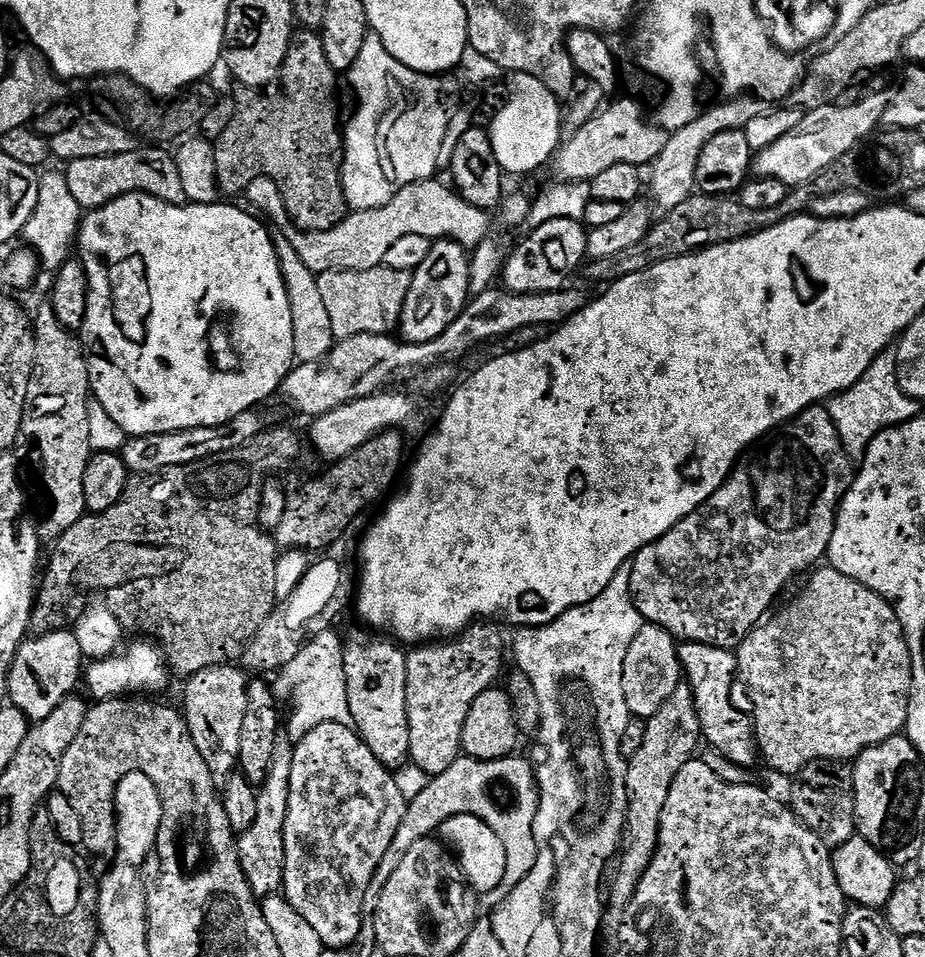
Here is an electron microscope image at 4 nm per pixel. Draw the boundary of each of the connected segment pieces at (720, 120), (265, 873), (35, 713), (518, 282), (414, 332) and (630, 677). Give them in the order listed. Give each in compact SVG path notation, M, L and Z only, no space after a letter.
M741 94L735 98L725 99L724 104L717 108L701 111L699 118L690 122L685 128L671 133L666 142L665 149L658 154L655 161L650 165L652 171L652 196L656 199L655 207L660 210L667 210L686 202L688 197L693 195L696 188L696 163L710 138L722 134L726 130L743 128L754 118L762 115L762 104L759 99L748 94Z
M277 735L274 742L274 758L263 784L259 785L256 798L258 814L254 817L254 826L239 833L235 850L241 860L242 870L250 890L257 898L277 895L284 886L284 827L286 810L290 800L290 766L292 765L293 743L287 735Z
M72 630L51 632L45 636L25 639L16 651L12 669L8 675L8 698L11 707L22 710L29 721L45 720L54 714L54 710L66 699L77 691L76 683L81 683L82 669L85 667L84 652L80 649L80 640Z
M558 218L546 222L528 232L529 236L517 246L508 261L503 261L503 287L507 291L521 296L522 294L538 294L539 292L557 292L565 287L572 275L581 271L588 256L588 232L579 220Z
M450 239L437 240L431 245L425 261L412 272L412 285L406 294L400 315L398 332L407 343L421 344L438 338L458 318L470 299L470 256L461 244Z
M641 623L630 650L626 650L626 662L622 670L622 690L626 694L626 706L633 717L647 718L662 710L662 702L674 694L682 682L678 641L665 628L657 624Z

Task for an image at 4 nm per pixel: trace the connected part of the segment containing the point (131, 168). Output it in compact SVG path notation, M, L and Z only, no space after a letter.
M138 146L126 154L67 161L66 175L70 194L74 194L81 210L101 208L114 198L122 198L126 194L135 192L150 194L154 198L162 198L162 202L171 204L189 203L186 190L182 186L182 178L178 174L176 157L168 151L169 149L164 146Z

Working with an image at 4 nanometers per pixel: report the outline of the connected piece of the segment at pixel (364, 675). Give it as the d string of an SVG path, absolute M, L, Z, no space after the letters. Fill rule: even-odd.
M364 632L358 633L357 636L347 637L343 645L349 714L352 716L354 730L360 736L360 740L366 742L366 746L370 746L370 754L374 754L374 758L378 758L378 762L382 762L385 768L396 770L409 759L408 751L410 750L408 719L406 718L406 662L408 657L399 643L380 634Z

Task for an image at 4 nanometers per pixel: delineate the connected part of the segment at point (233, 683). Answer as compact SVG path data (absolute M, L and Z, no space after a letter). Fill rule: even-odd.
M232 664L214 666L187 677L184 688L182 715L188 723L194 746L208 767L208 773L216 782L223 782L237 771L240 762L242 738L242 714L246 710L246 690L249 677Z

